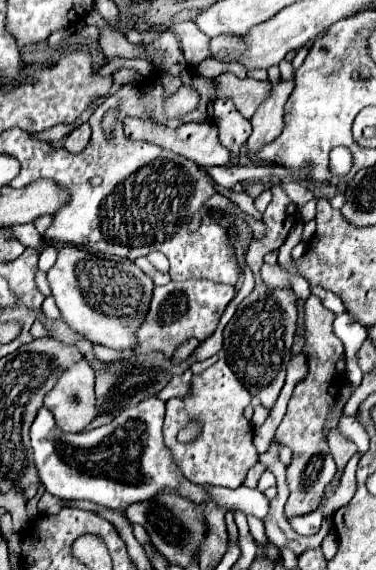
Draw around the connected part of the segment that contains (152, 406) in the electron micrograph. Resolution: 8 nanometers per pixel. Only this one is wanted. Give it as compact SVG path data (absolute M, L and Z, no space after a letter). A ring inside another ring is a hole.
M151 396L139 406L117 414L113 422L91 430L91 436L81 440L59 430L53 414L41 406L31 424L31 448L35 452L35 468L43 486L49 494L61 500L91 500L105 508L121 510L133 502L149 500L161 490L177 490L181 496L197 504L203 504L205 496L209 496L209 502L215 502L227 512L241 510L247 516L267 516L267 498L259 490L251 490L247 486L239 486L235 490L207 486L205 494L197 484L189 482L173 462L173 456L163 442L163 416L165 402Z

